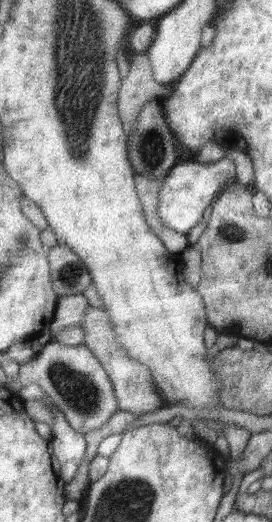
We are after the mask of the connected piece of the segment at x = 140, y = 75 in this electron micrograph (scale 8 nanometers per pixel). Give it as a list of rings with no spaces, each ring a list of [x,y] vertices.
[[[148,49],[139,50],[132,56],[129,64],[130,72],[122,80],[117,100],[119,117],[127,135],[136,129],[138,115],[146,103],[153,98],[169,96],[176,86],[176,82],[164,85],[154,80]]]

